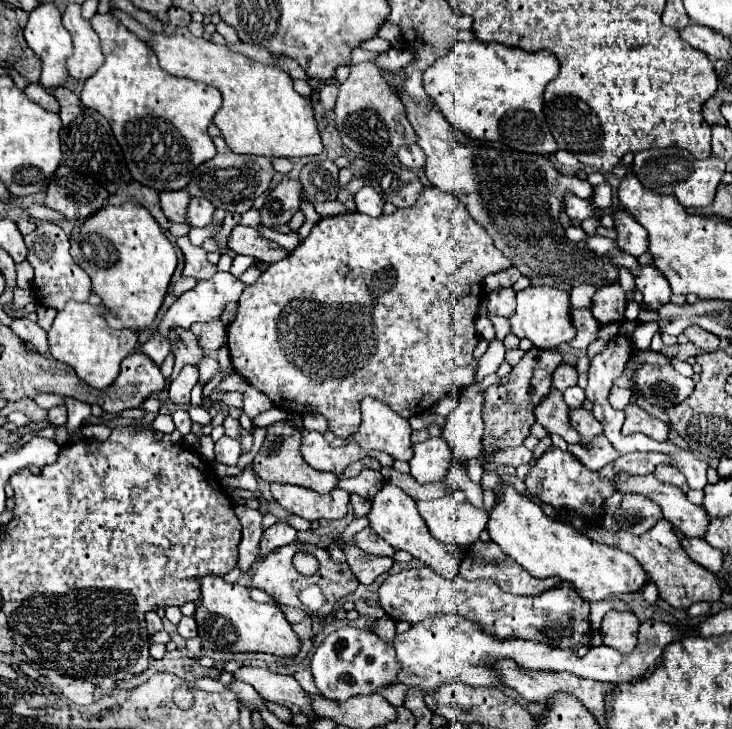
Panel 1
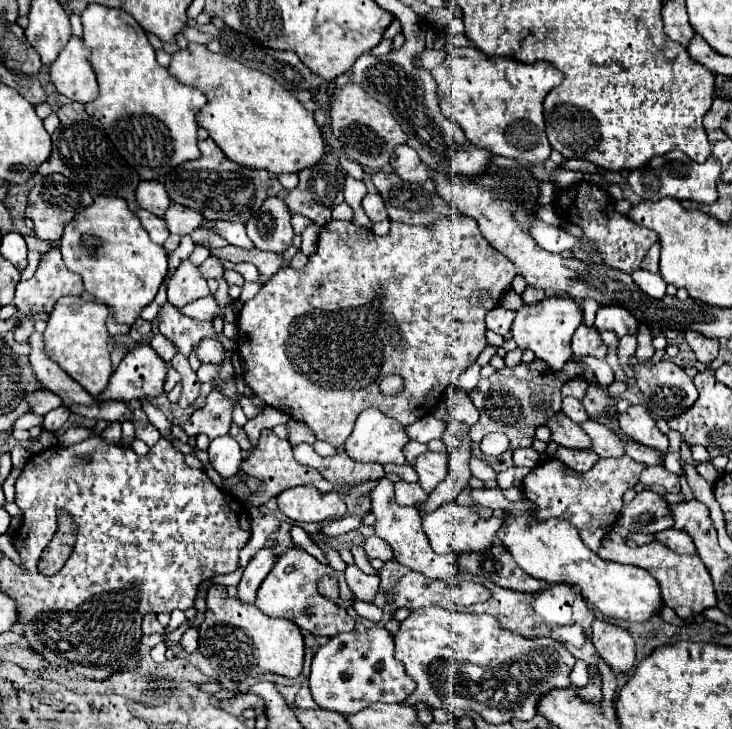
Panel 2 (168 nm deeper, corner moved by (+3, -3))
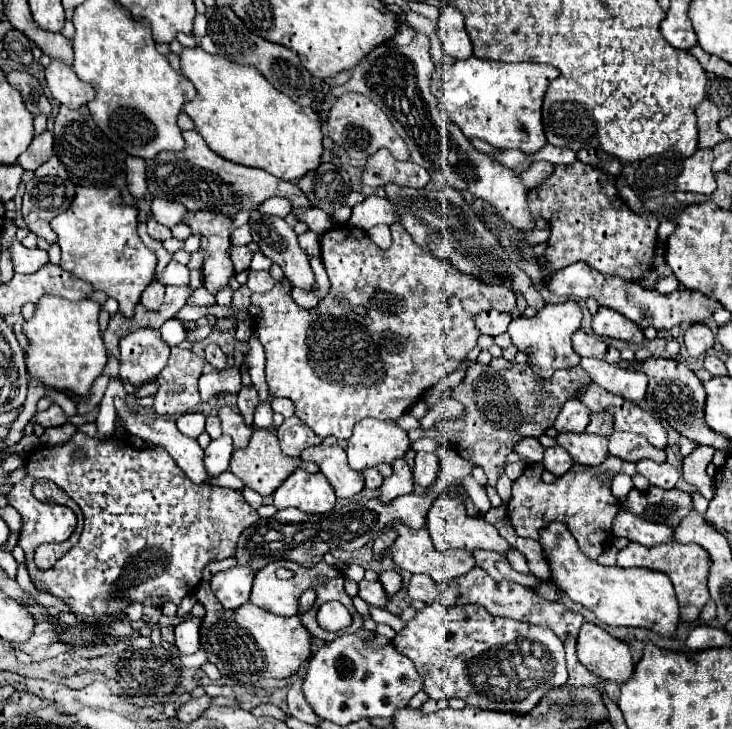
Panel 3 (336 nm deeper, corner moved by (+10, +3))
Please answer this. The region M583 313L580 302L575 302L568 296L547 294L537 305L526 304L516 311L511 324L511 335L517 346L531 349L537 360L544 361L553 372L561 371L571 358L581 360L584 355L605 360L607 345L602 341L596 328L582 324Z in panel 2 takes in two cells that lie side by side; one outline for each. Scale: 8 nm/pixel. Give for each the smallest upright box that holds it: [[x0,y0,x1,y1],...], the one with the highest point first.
[[510,294,583,372],[572,324,608,360]]

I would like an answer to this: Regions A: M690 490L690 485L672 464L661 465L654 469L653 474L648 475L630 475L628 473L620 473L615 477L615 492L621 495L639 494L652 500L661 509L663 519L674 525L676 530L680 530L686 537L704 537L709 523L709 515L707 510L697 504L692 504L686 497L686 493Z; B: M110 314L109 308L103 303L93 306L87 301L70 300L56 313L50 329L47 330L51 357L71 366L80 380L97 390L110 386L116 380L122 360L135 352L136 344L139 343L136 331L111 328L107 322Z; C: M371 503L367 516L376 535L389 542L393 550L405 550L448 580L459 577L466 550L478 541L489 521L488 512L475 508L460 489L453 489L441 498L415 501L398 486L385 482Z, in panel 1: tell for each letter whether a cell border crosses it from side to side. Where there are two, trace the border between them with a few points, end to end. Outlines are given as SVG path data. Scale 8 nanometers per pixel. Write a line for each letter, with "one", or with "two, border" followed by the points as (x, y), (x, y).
A: two, border (652, 475), (655, 475), (661, 481), (675, 485), (685, 493)
B: one
C: two, border (416, 501), (416, 509), (427, 526), (428, 531), (442, 542), (461, 546), (465, 550)

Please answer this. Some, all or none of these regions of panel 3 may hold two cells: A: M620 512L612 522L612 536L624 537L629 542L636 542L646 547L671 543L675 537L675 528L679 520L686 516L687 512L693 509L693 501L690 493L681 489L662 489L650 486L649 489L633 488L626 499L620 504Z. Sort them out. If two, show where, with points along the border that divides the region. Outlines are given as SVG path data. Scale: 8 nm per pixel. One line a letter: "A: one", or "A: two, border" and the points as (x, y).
A: two, border (621, 510), (633, 513), (647, 521), (667, 523), (674, 528)

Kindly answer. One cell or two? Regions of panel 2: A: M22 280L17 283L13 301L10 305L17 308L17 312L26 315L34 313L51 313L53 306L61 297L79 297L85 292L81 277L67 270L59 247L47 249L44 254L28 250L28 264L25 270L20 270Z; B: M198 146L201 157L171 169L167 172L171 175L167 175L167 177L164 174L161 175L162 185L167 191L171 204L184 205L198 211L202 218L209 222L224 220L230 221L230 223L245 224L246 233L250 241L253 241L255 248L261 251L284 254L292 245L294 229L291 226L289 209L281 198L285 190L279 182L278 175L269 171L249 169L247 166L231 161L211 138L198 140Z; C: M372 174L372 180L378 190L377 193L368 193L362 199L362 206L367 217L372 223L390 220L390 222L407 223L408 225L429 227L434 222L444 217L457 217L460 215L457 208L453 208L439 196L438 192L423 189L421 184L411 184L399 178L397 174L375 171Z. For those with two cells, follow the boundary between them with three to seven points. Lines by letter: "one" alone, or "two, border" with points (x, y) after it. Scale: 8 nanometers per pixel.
A: two, border (42, 254), (33, 274), (22, 280)
B: two, border (280, 196), (270, 196), (245, 224)
C: two, border (377, 193), (383, 201), (388, 219)

